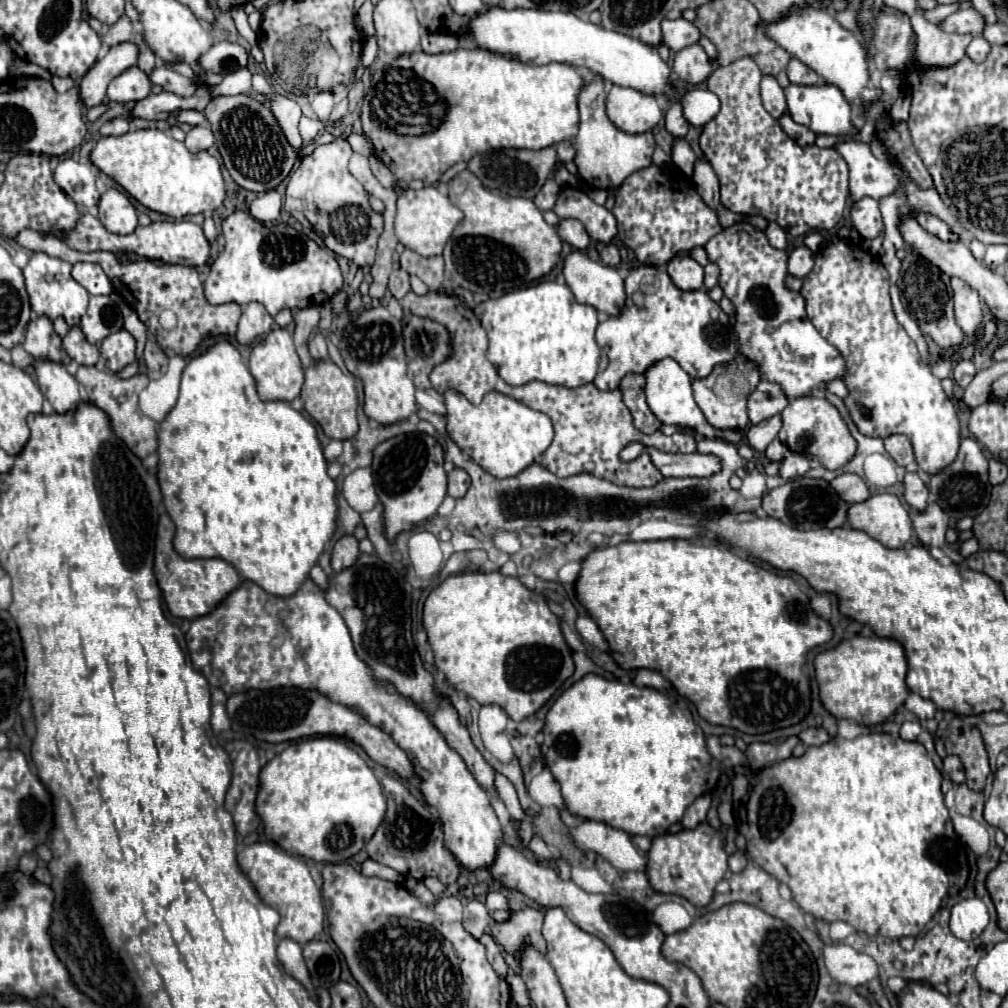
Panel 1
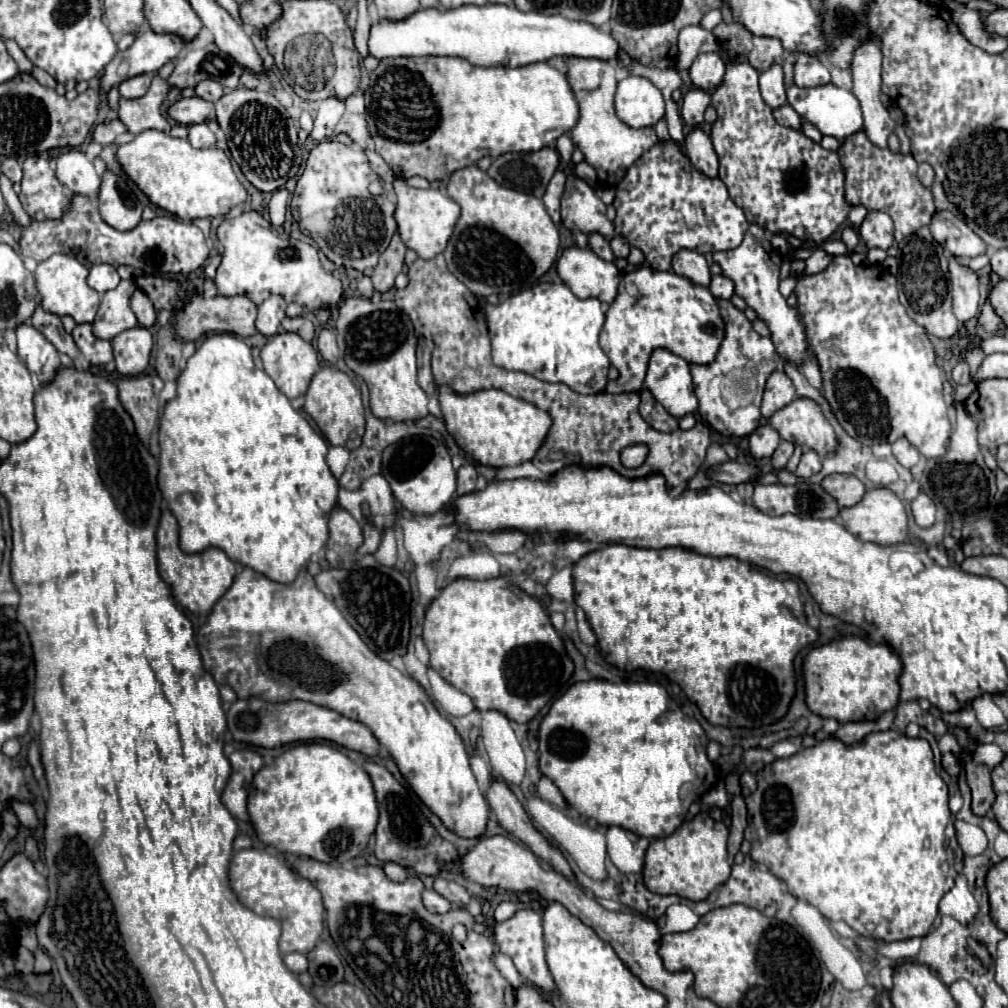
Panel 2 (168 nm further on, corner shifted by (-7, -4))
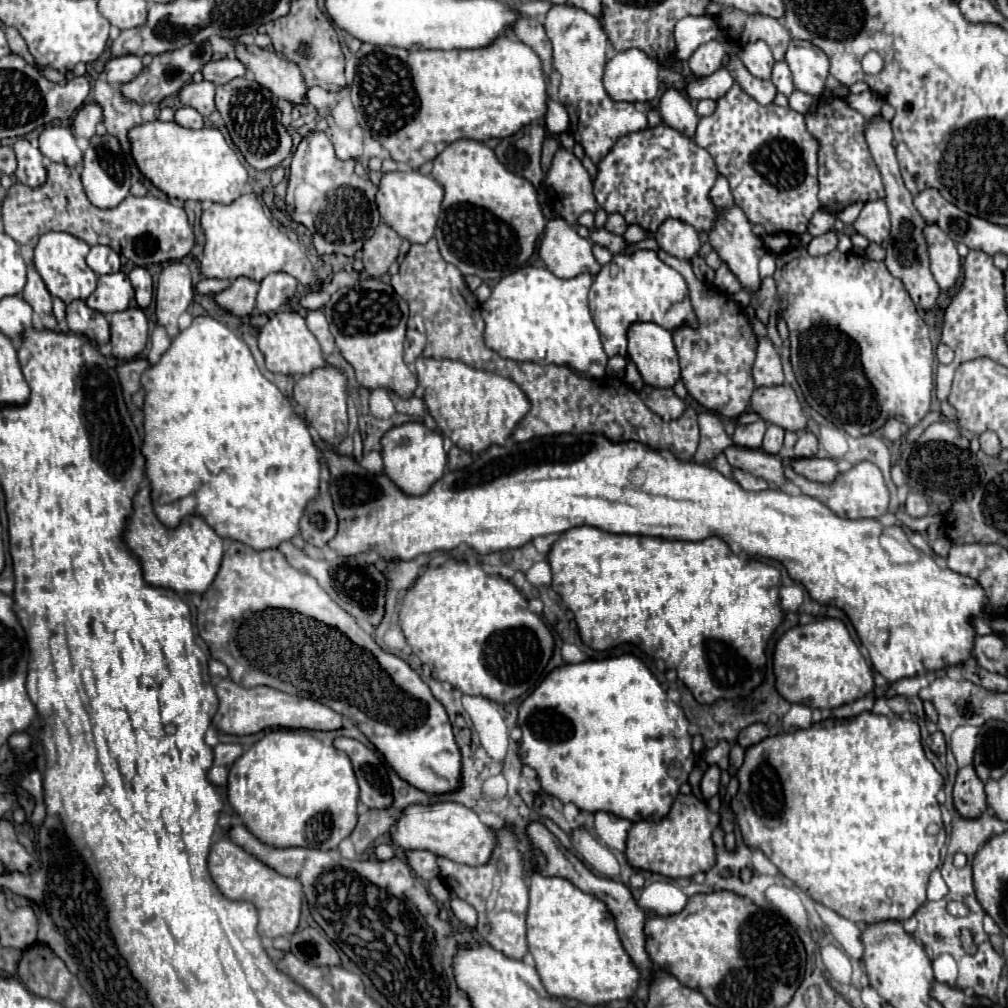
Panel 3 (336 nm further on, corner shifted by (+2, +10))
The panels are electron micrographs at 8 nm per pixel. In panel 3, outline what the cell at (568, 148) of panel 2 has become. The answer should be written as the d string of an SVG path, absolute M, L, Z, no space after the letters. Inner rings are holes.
M548 96L548 112L546 112L546 126L548 126L548 132L552 134L560 134L560 132L566 132L568 130L568 124L570 124L570 116L568 116L568 110L558 102L558 100L552 100Z

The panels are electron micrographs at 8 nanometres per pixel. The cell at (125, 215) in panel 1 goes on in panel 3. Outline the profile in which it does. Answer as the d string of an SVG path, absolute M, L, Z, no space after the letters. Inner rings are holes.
M94 134L90 138L90 146L84 152L80 178L82 178L82 184L84 184L86 196L98 208L114 208L128 196L132 174L130 174L126 154L124 154L124 150L120 148L120 142L114 136L110 136L110 134L104 134L104 136Z

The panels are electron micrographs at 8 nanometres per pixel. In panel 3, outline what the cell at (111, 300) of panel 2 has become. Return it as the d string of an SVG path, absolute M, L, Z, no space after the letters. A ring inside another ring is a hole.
M124 272L106 274L98 278L96 290L86 298L86 304L98 312L118 312L130 306L134 298L134 288Z

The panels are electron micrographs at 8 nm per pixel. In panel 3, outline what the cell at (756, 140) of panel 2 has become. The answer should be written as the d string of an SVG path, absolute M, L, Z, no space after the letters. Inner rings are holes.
M738 84L718 100L714 114L700 118L696 144L706 148L714 158L714 164L722 176L728 178L734 202L744 210L750 224L760 224L768 234L804 234L812 214L820 208L818 202L818 142L806 130L804 116L788 106L768 104L762 106L754 102Z

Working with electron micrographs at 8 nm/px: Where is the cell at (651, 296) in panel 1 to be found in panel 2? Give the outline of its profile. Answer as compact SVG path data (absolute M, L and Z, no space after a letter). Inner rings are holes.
M641 266L623 276L619 296L609 306L607 320L599 336L603 352L619 370L619 378L609 380L605 392L639 392L655 348L669 350L689 364L707 366L715 362L723 338L725 324L709 288L691 284L675 272L651 272L651 268ZM629 286L637 288L635 294Z

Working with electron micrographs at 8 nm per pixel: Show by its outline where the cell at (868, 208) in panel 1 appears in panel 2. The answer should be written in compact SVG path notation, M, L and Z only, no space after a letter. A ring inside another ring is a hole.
M873 210L865 216L859 226L859 236L865 240L867 248L887 250L893 244L893 220L887 212Z

